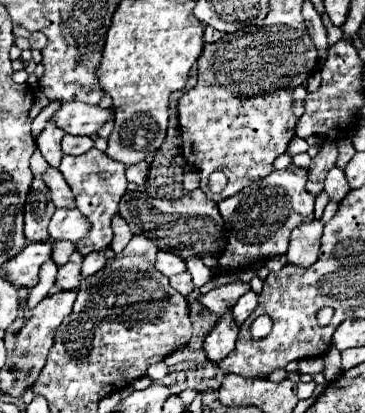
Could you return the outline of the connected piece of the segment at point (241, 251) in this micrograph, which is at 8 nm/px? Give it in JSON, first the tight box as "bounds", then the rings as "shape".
{"bounds":[219,165,315,275],"shape":[[[289,165],[283,171],[273,171],[265,179],[247,185],[237,195],[219,203],[221,217],[227,225],[227,247],[219,257],[219,275],[251,269],[255,263],[275,255],[285,255],[291,231],[313,219],[315,195],[307,193],[307,169]]]}

